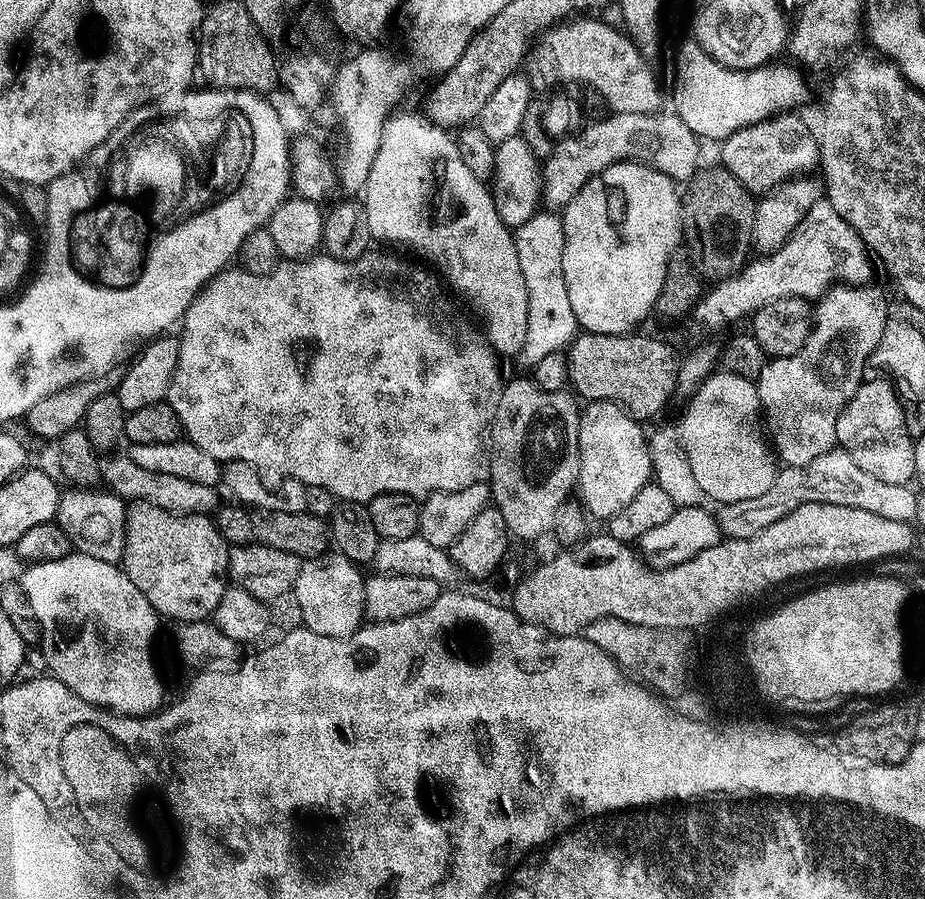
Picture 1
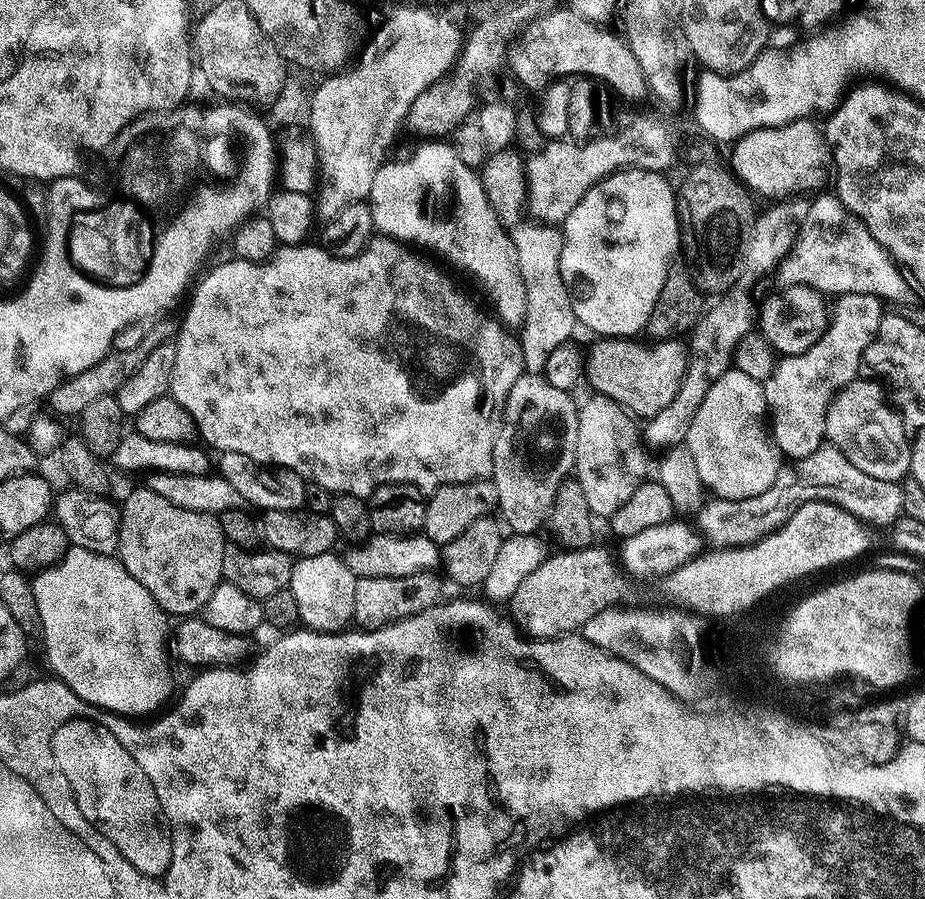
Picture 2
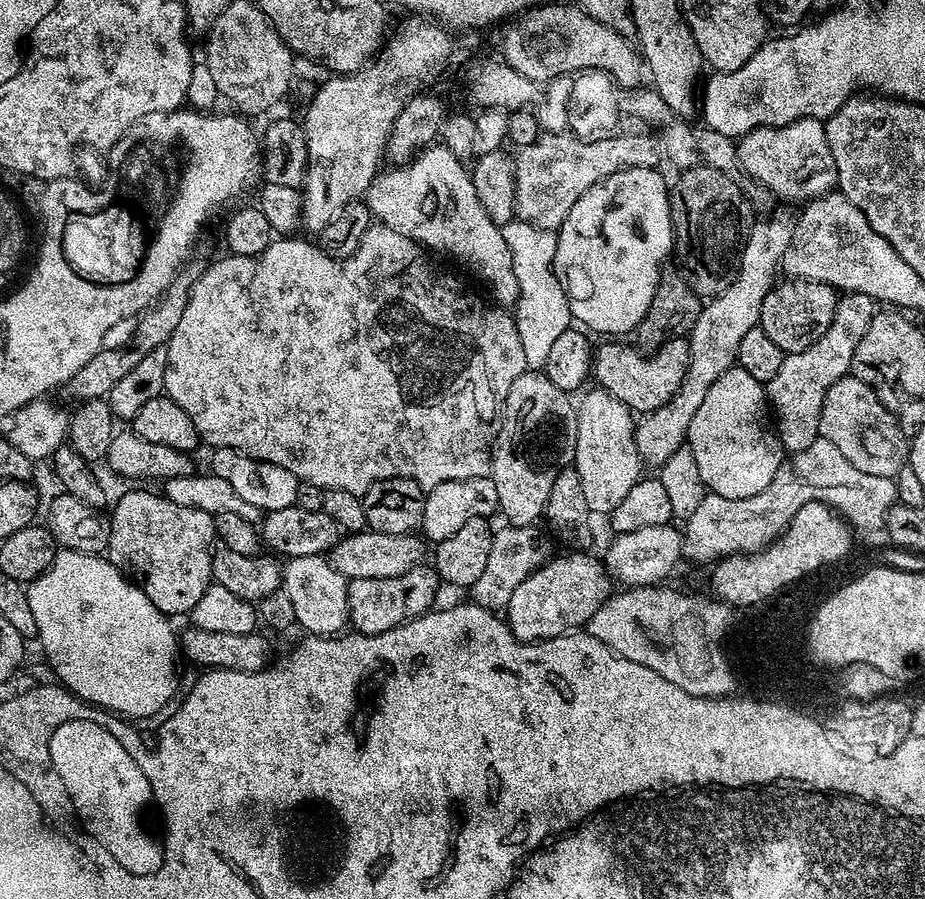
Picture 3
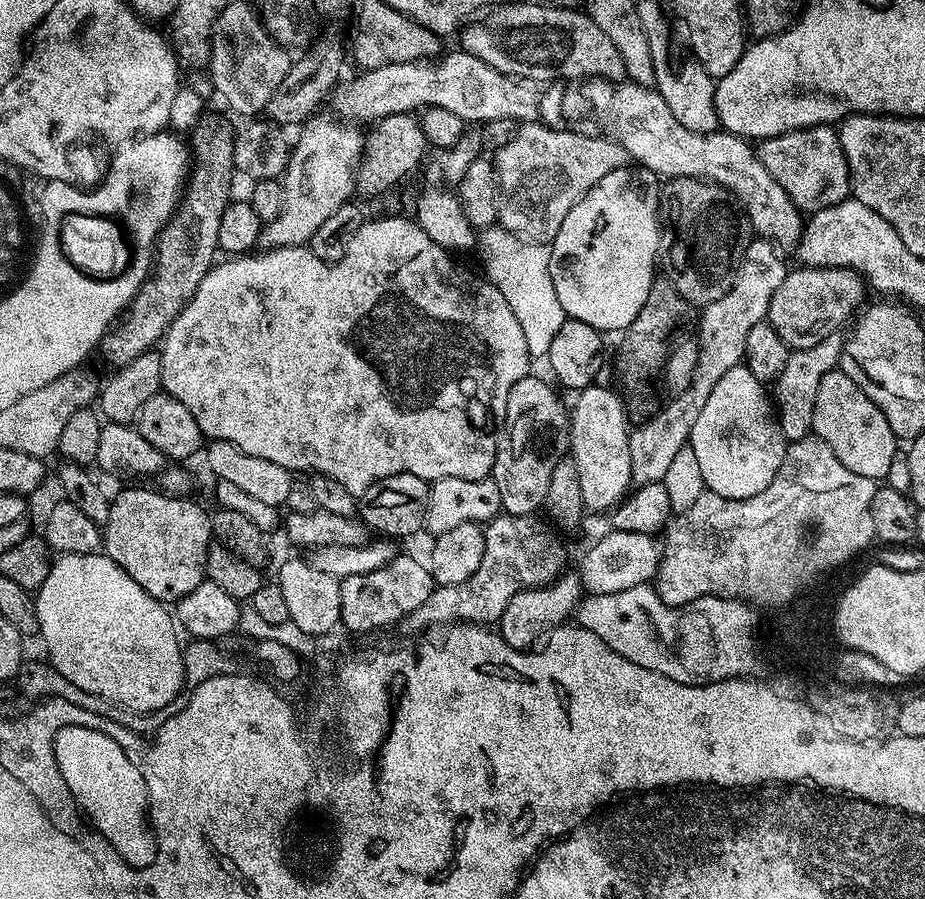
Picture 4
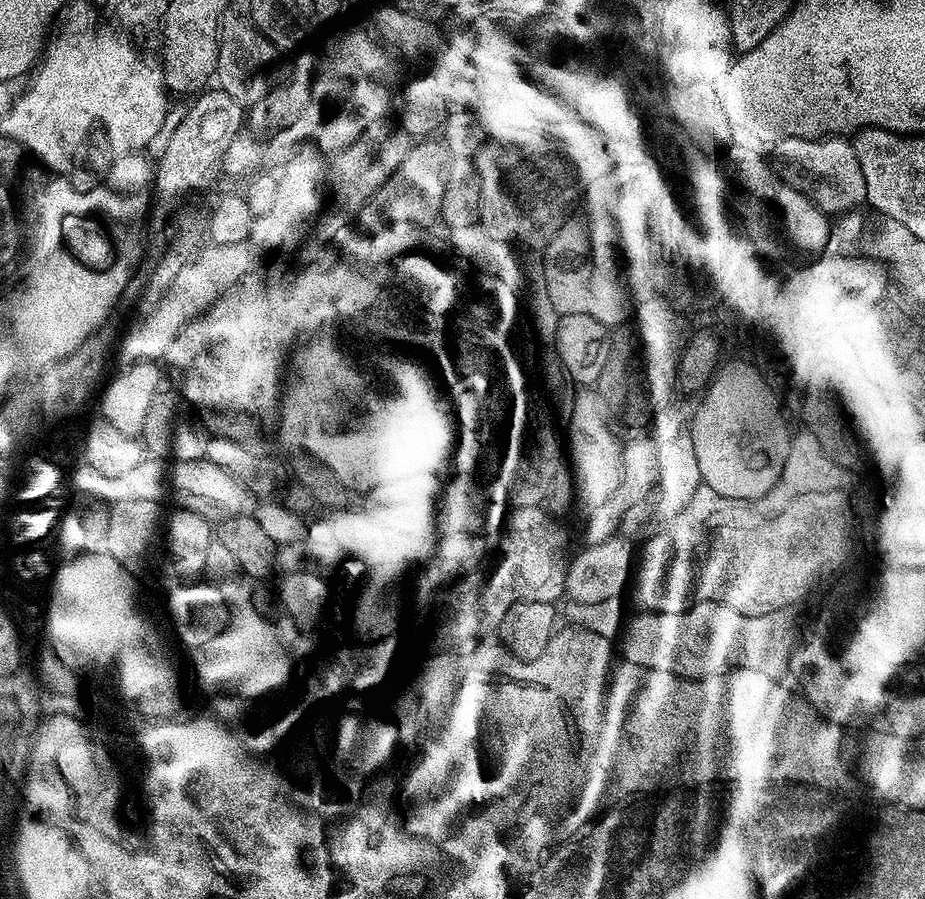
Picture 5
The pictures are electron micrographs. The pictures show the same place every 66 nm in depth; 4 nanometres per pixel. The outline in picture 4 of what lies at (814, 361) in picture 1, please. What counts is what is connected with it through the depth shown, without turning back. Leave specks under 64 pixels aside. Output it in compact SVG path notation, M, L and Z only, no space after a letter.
M839 331L829 336L814 347L795 350L789 355L786 370L774 382L774 408L778 413L780 429L784 432L785 441L801 440L812 432L812 415L814 398L820 385L820 379L837 367L840 351L844 349L845 337Z

